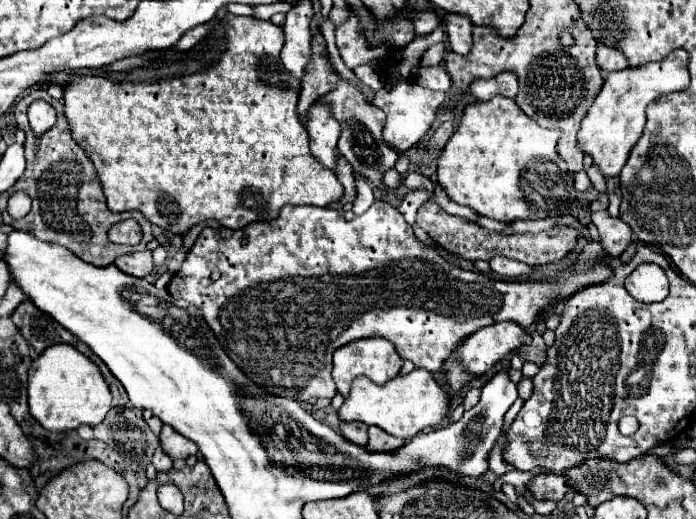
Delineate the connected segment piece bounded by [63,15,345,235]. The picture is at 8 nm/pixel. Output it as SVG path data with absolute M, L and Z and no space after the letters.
M227 15L225 17L225 33L227 33L227 51L221 55L221 61L203 71L195 73L189 77L179 77L179 79L163 79L159 83L147 85L147 83L113 83L111 79L103 75L73 75L73 81L65 87L65 117L71 125L75 141L87 151L91 157L105 197L107 197L107 207L113 213L123 213L123 211L141 211L153 225L175 233L175 235L185 235L193 225L199 225L207 219L219 221L227 229L243 229L255 221L273 221L279 217L279 211L285 205L315 205L315 207L325 207L329 203L335 203L343 197L343 185L337 181L331 169L323 167L309 151L309 137L299 121L297 113L297 101L299 101L299 81L291 75L291 89L289 87L289 73L283 69L283 63L279 59L279 53L285 45L285 33L281 27L273 25L271 21L261 21L255 17L237 17L237 15Z

